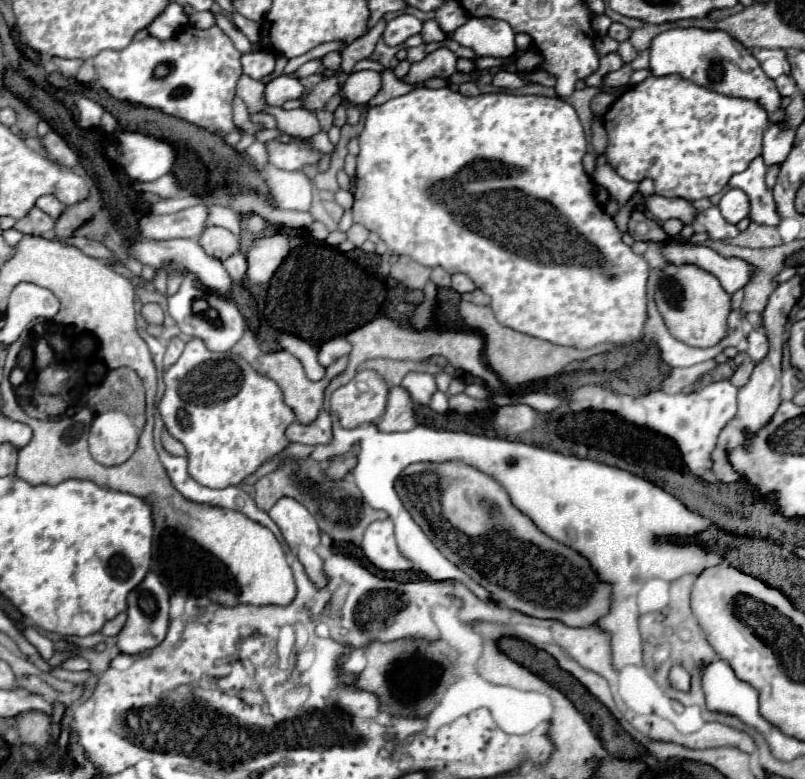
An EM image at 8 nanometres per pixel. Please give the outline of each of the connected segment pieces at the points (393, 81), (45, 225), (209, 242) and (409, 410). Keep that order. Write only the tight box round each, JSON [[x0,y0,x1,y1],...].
[[369,69,425,107],[13,207,55,235],[199,227,239,261],[375,387,417,433]]

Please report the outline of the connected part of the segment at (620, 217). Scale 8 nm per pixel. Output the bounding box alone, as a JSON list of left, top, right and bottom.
[615,203,635,233]

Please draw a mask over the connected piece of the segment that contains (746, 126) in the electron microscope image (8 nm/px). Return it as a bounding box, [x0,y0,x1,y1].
[603,75,769,201]

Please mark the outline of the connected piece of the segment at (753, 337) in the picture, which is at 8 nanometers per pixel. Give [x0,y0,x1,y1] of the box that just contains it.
[747,331,769,361]

